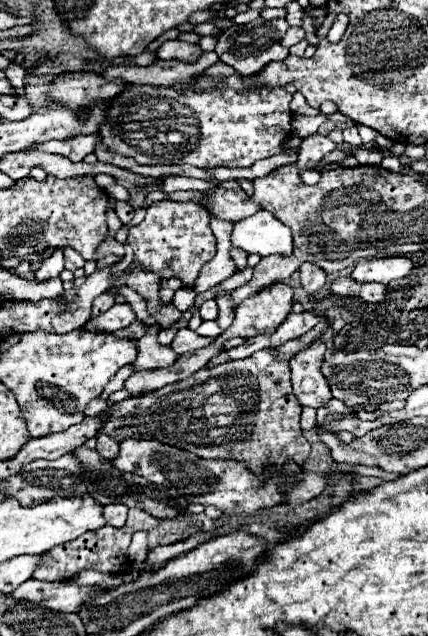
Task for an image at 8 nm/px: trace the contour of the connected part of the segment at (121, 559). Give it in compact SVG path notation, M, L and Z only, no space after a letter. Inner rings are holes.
M130 508L128 520L122 528L102 526L102 528L98 528L98 532L86 532L86 536L78 536L78 540L72 540L70 544L62 544L62 546L46 552L42 564L34 570L34 578L46 580L46 582L62 582L62 580L74 578L76 572L80 572L84 568L94 568L102 573L120 573L127 569L128 565L130 569L131 563L127 557L127 551L134 532L138 532L138 530L150 532L150 530L158 528L162 522L164 522L162 518L156 518L148 512L144 512L142 508Z

